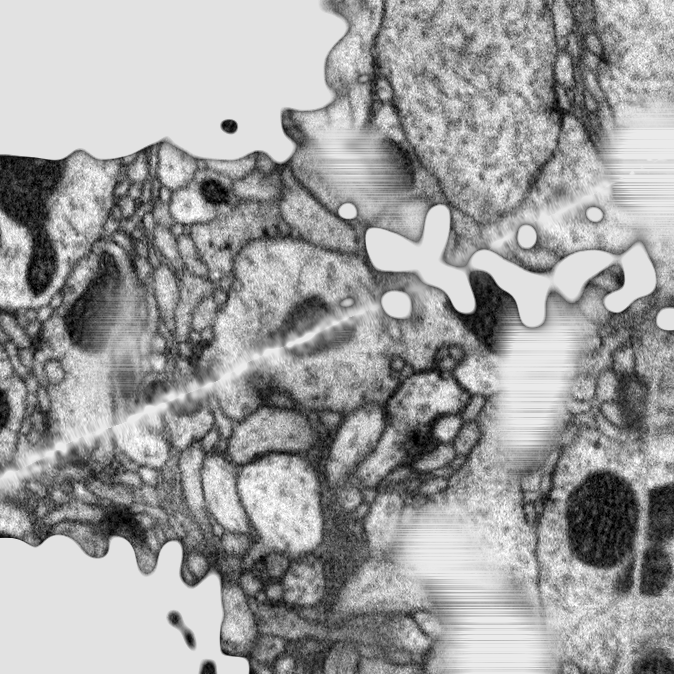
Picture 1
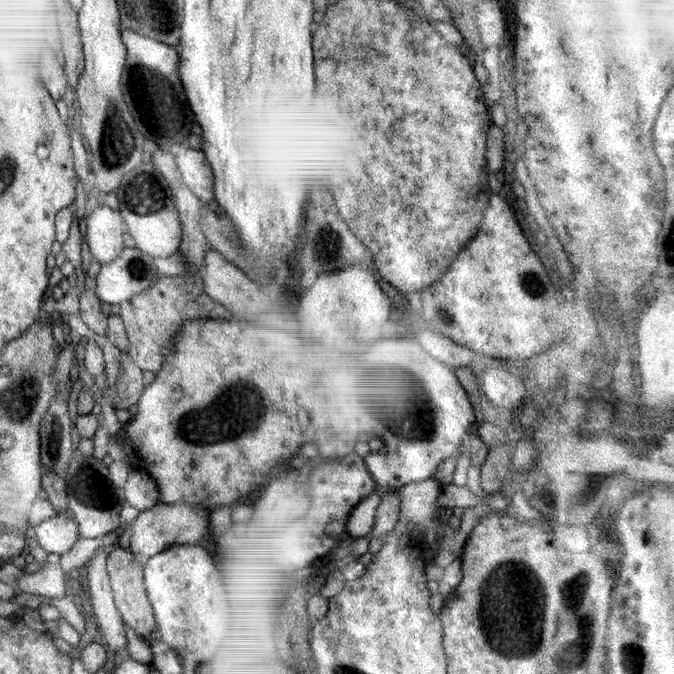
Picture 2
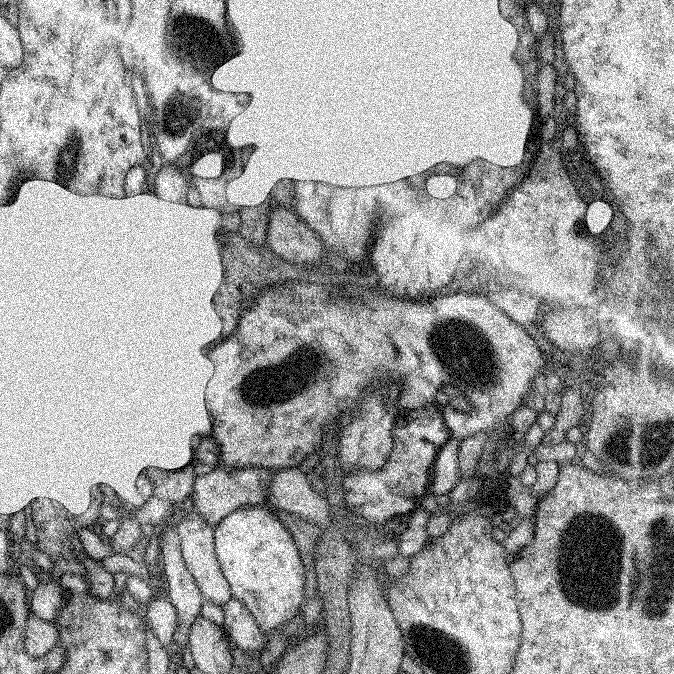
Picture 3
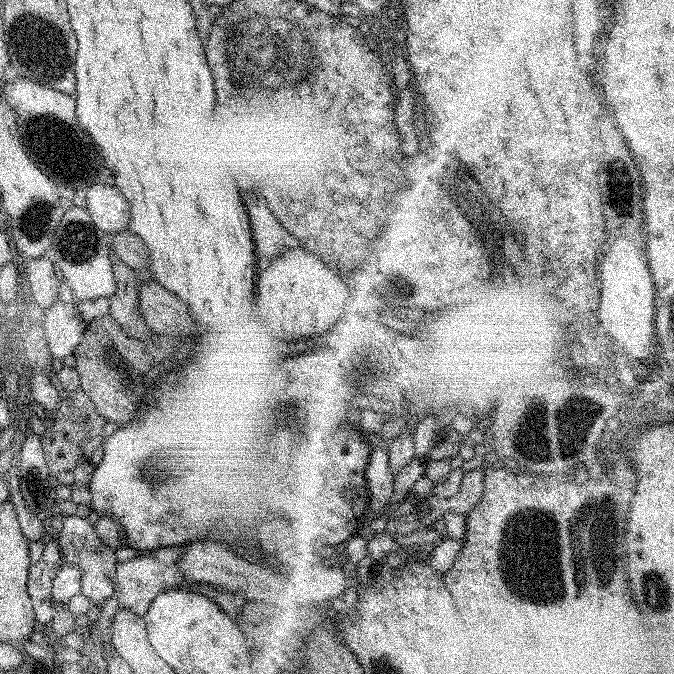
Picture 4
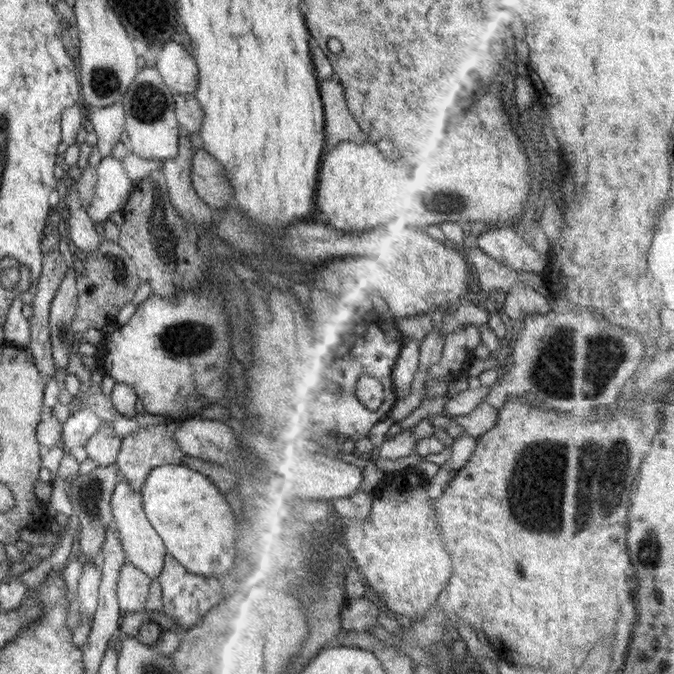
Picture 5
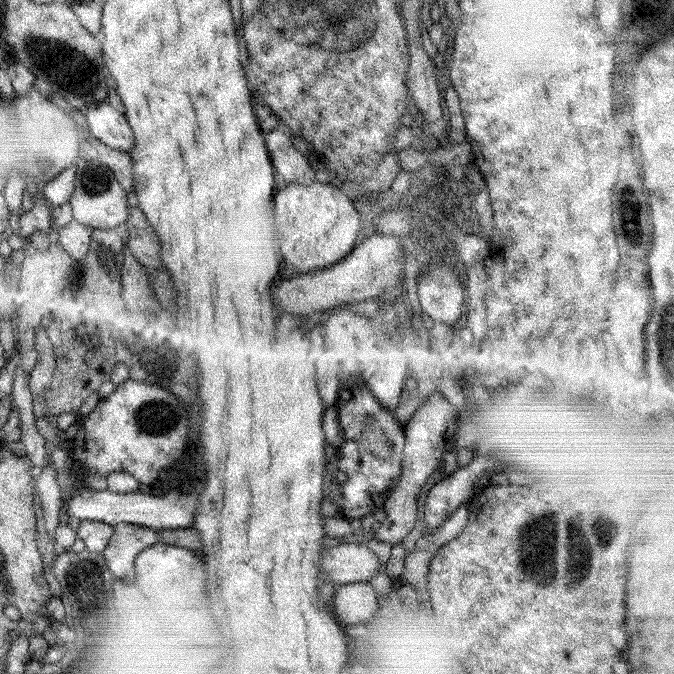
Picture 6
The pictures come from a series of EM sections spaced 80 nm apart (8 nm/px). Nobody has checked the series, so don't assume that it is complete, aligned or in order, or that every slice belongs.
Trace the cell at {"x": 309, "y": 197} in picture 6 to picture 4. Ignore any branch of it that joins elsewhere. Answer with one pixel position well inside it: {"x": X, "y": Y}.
{"x": 297, "y": 297}

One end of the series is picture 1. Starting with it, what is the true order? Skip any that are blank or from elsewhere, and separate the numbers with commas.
1, 2, 3, 4, 5, 6

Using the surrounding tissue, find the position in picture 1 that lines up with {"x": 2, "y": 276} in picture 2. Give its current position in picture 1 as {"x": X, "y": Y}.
{"x": 72, "y": 197}

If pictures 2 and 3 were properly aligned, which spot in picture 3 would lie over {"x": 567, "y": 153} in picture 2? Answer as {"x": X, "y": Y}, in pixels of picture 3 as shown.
{"x": 619, "y": 96}

